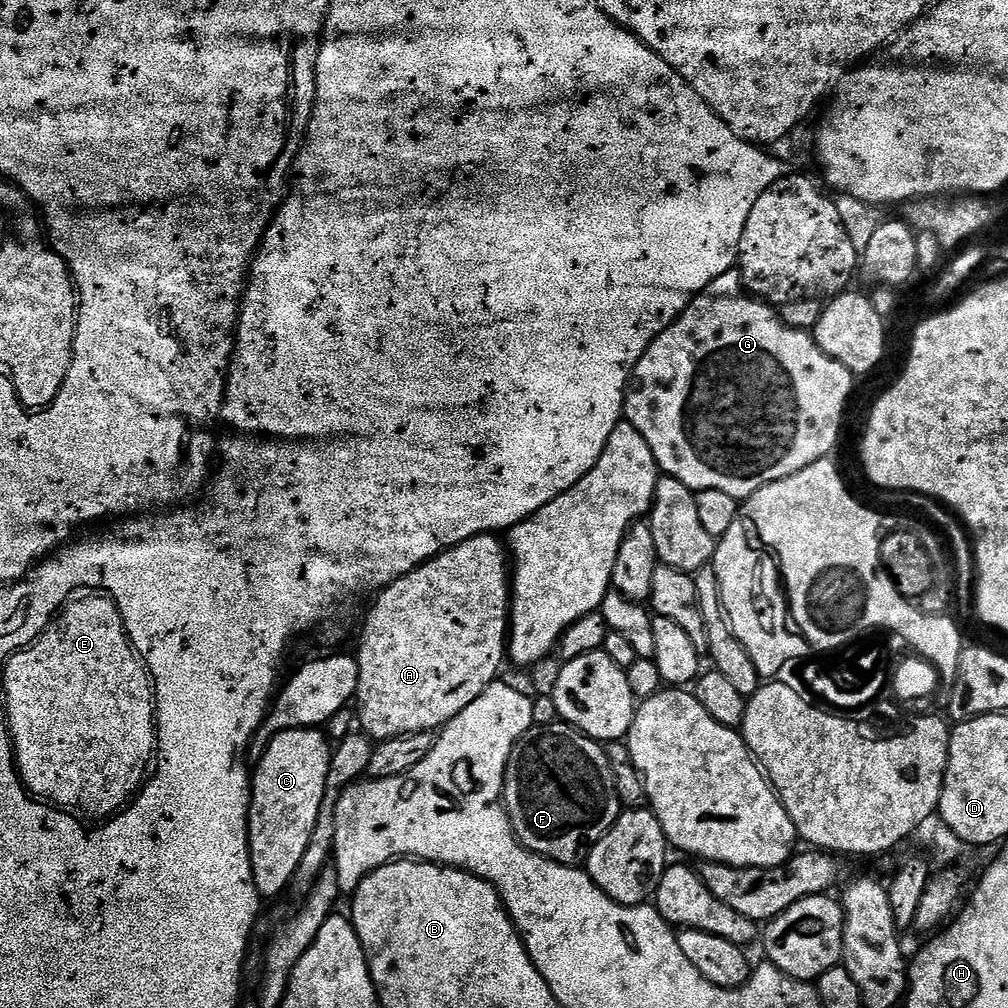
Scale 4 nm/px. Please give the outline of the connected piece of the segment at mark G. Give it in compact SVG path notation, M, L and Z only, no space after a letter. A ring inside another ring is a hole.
M733 270L714 278L706 290L702 290L686 306L686 310L674 321L638 358L638 362L632 371L632 377L628 380L628 391L624 393L624 414L623 419L633 424L646 438L646 446L656 459L656 467L665 476L678 478L687 488L693 492L705 492L706 490L722 490L722 494L730 494L730 498L741 502L753 496L762 486L770 482L778 482L814 462L825 459L828 452L836 444L840 436L840 423L844 420L844 407L848 404L848 395L852 392L854 377L842 362L830 358L816 344L815 335L812 332L796 330L780 320L780 313L771 303L749 294L745 287L739 271Z

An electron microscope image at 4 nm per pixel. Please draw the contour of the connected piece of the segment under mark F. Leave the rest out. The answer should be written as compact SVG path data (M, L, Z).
M563 722L533 726L516 743L504 772L502 799L516 837L525 848L560 864L573 866L585 863L592 847L612 829L622 811L607 747Z

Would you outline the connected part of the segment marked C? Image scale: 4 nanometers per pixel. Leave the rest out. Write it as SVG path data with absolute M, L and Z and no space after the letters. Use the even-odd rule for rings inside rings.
M319 727L277 731L260 765L252 772L252 805L248 815L248 845L254 882L261 897L276 896L292 883L292 876L310 846L318 810L326 794L333 745Z

